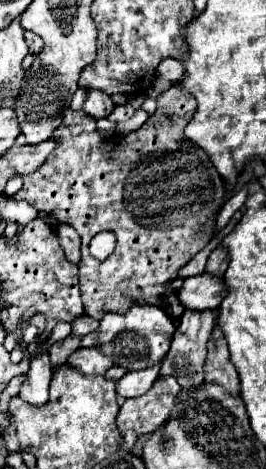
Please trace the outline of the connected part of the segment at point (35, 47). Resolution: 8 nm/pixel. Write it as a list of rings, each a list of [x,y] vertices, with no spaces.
[[[25,30],[24,36],[26,39],[26,42],[28,42],[28,48],[30,48],[30,56],[26,58],[26,62],[32,62],[32,58],[42,50],[42,38],[40,36],[36,36],[33,32],[30,32],[29,30]]]

